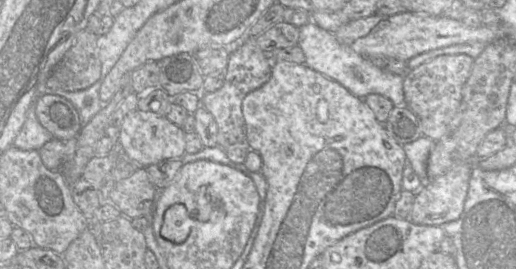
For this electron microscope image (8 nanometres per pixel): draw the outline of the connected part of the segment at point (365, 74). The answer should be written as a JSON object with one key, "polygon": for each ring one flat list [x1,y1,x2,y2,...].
{"polygon":[[313,20,299,27,298,46,305,55,304,64,338,82,353,95,363,99,369,94,379,94,390,99,394,108,406,106,403,76,381,69,371,59,340,43,334,34,322,29]]}

